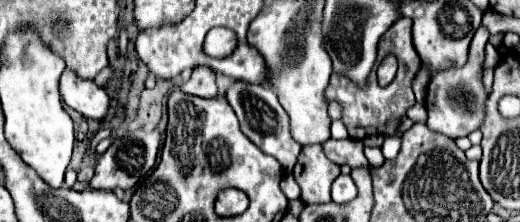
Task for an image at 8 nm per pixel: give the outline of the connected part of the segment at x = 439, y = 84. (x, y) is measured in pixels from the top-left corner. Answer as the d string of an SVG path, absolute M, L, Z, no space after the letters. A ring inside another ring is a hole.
M480 25L472 37L468 61L462 65L462 69L450 69L448 73L436 73L436 77L430 79L425 102L426 109L428 109L428 121L426 121L428 129L456 139L456 137L470 135L474 129L482 125L484 115L486 115L484 103L488 97L482 85L482 63L484 63L485 46L489 37L487 29ZM458 97L462 99L458 101Z

